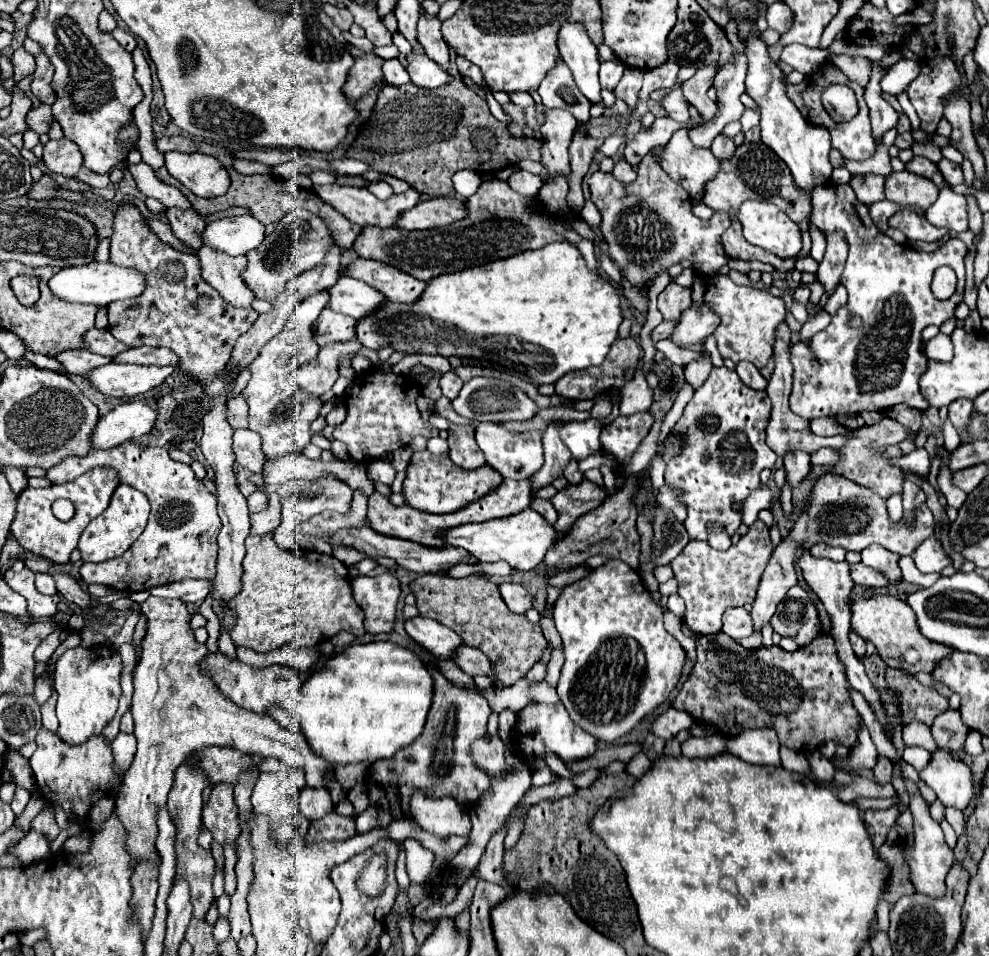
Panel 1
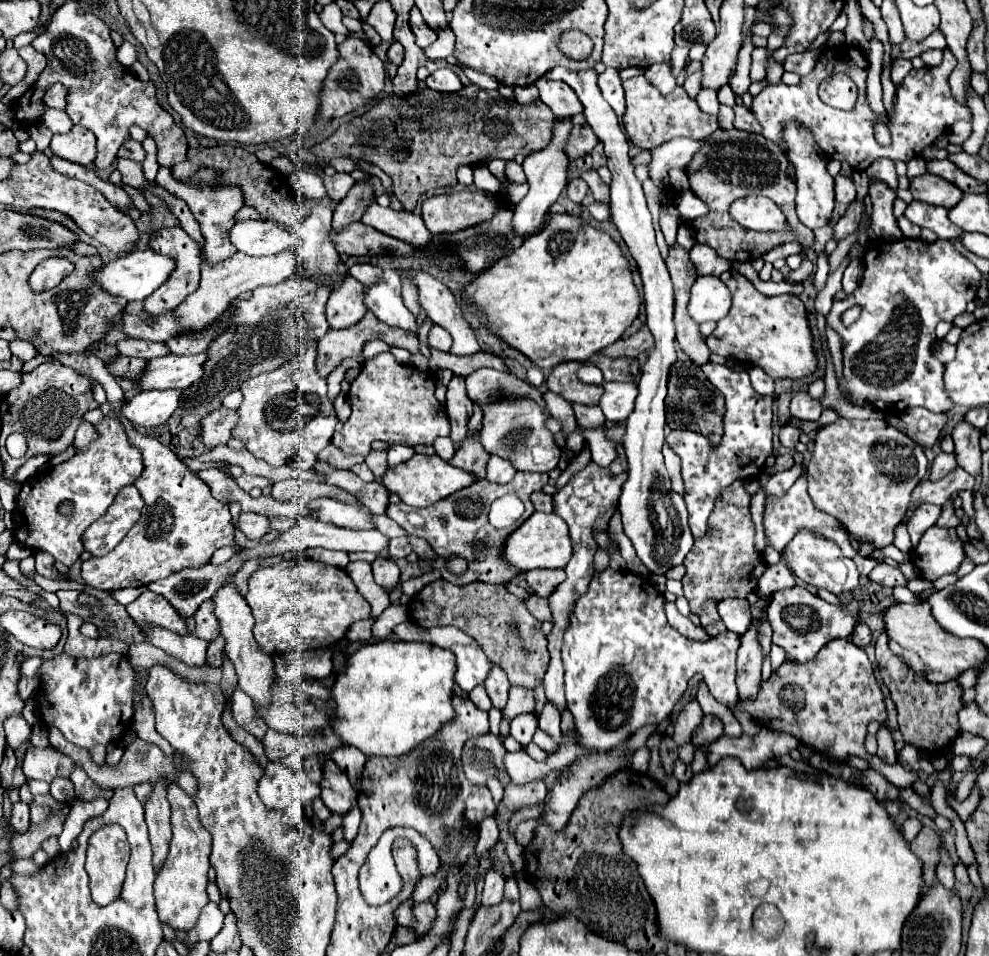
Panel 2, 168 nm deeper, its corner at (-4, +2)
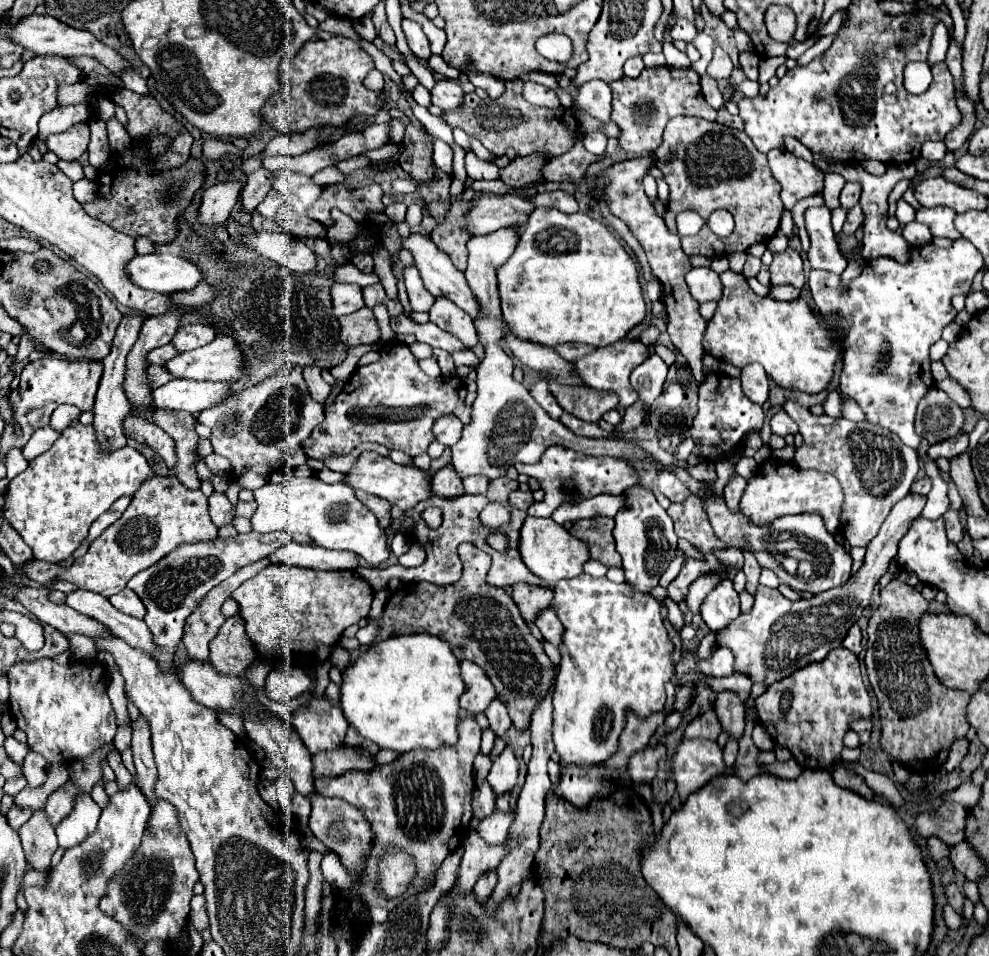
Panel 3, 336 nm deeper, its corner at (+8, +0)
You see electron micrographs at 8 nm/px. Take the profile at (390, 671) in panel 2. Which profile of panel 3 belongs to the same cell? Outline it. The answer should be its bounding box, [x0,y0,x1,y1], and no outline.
[340,634,464,754]

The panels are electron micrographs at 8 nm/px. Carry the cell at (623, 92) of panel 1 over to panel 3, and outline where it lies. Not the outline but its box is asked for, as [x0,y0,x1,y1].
[610,68,716,154]

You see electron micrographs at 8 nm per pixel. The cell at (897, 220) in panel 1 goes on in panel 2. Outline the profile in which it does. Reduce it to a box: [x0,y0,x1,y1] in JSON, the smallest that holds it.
[904,200,962,238]

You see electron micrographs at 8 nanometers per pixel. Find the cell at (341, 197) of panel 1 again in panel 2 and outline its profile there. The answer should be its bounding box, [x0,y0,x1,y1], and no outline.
[362,204,432,250]

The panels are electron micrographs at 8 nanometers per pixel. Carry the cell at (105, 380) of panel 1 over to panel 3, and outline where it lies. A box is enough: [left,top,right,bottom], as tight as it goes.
[166,338,244,380]

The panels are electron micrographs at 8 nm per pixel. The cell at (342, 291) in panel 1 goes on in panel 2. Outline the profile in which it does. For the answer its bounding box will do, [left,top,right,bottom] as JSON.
[364,268,418,332]

